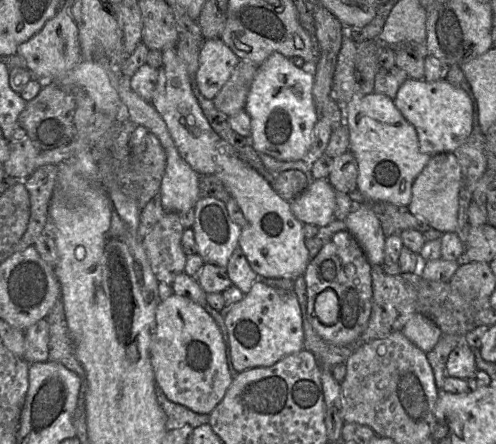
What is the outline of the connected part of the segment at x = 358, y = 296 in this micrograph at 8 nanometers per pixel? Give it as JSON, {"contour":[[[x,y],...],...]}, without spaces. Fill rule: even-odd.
{"contour":[[[348,231],[335,233],[310,260],[303,274],[307,285],[307,314],[315,332],[326,342],[345,345],[366,329],[372,304],[371,265]]]}

